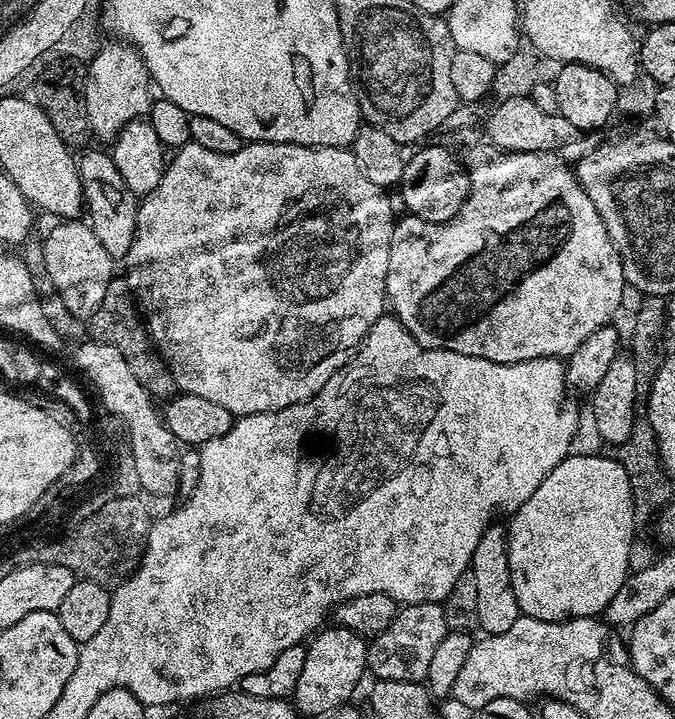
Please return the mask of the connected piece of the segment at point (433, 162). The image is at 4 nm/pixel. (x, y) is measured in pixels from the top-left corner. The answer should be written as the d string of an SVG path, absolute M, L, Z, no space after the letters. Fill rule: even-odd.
M429 143L415 149L416 153L407 157L404 173L398 185L398 193L404 199L404 204L411 215L422 218L426 222L445 224L462 206L468 197L468 170L438 145ZM428 147L429 148L424 148Z

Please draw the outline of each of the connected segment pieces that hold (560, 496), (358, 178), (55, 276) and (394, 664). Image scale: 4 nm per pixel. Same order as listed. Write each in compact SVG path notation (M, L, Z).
M568 455L565 460L558 462L558 466L554 466L554 470L550 470L550 474L546 474L546 478L542 478L542 486L538 486L538 490L534 490L534 494L530 494L530 498L526 498L526 502L522 502L522 506L511 513L510 520L512 522L508 522L506 526L508 557L510 558L510 584L514 586L514 598L518 598L521 613L530 618L573 620L579 616L599 617L607 609L614 594L618 594L622 582L630 574L628 563L630 562L631 546L634 543L632 535L638 532L638 527L635 524L634 498L632 497L630 478L619 461L611 455L608 455L609 457L576 455Z
M189 142L175 149L173 156L176 157L173 160L171 157L167 161L164 173L162 174L162 182L158 182L155 190L149 196L145 196L139 201L140 209L138 210L138 218L136 219L134 242L130 246L126 257L126 265L128 264L126 279L142 313L142 319L148 329L148 335L152 337L152 343L155 344L157 352L167 362L168 369L174 374L174 382L177 389L180 392L198 394L198 398L206 398L208 401L216 403L217 406L223 406L226 410L230 410L230 414L234 418L258 414L259 412L277 412L286 406L294 406L295 404L302 403L303 400L314 398L314 394L318 394L318 390L322 390L322 386L326 386L326 382L330 382L330 378L334 378L336 371L342 366L346 366L346 362L350 362L350 358L355 354L356 349L364 343L364 335L368 333L370 326L374 326L374 322L378 322L378 318L385 315L386 278L388 277L390 238L392 237L392 225L394 223L392 204L388 201L389 193L385 189L374 186L374 182L370 182L370 178L366 178L362 166L358 166L356 155L348 148L311 148L310 146L302 146L301 144L262 144L259 142L248 142L234 154L214 154L214 150L206 150L203 146Z
M75 219L53 224L56 225L49 230L48 237L42 240L47 273L50 274L51 281L54 282L58 294L62 296L70 313L81 318L90 318L94 310L98 310L98 302L102 302L102 297L106 295L106 286L114 278L114 272L112 272L114 261L110 254L106 254L102 242L98 242L98 234L94 234L94 230L87 223Z
M443 603L403 605L397 611L394 622L390 622L382 634L371 637L368 646L368 672L378 680L427 681L430 661L449 631Z

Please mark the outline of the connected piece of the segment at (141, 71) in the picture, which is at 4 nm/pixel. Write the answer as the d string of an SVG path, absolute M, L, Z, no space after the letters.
M112 42L97 51L88 64L85 82L86 114L92 135L98 141L111 142L132 120L147 117L154 99L154 85L148 75L144 59L127 42Z

